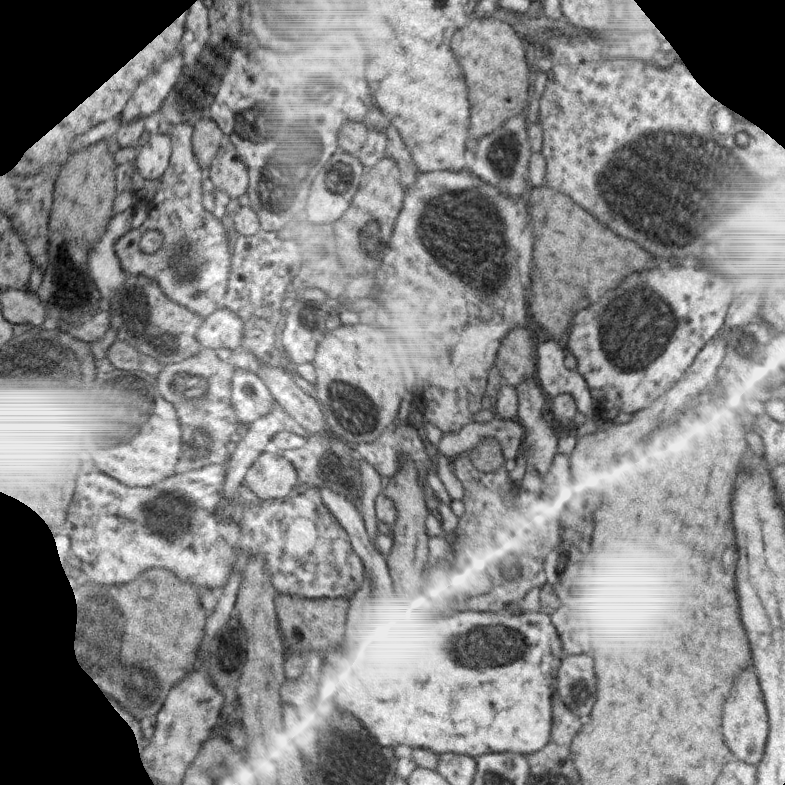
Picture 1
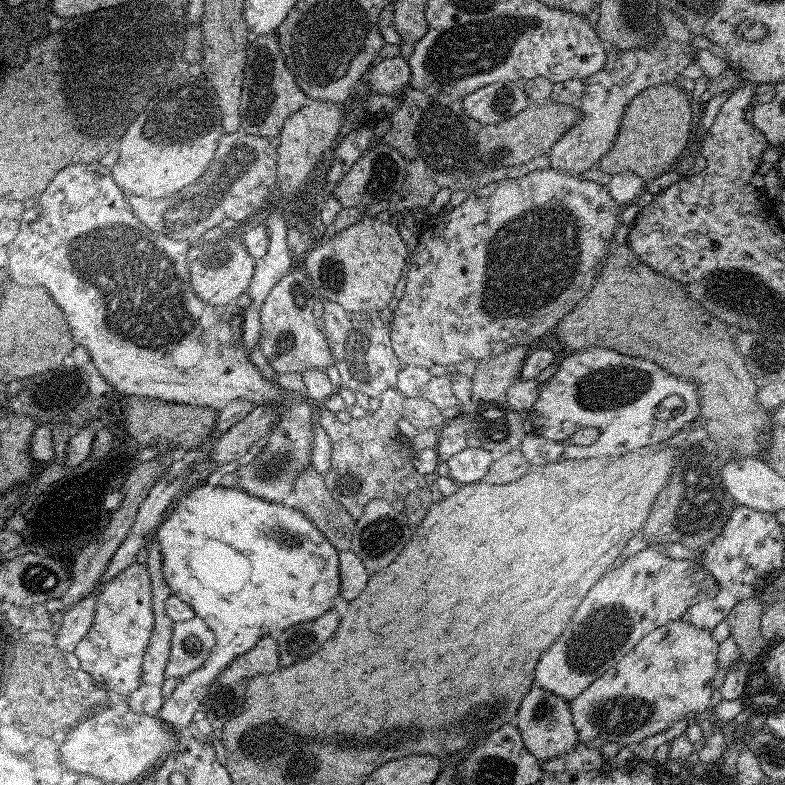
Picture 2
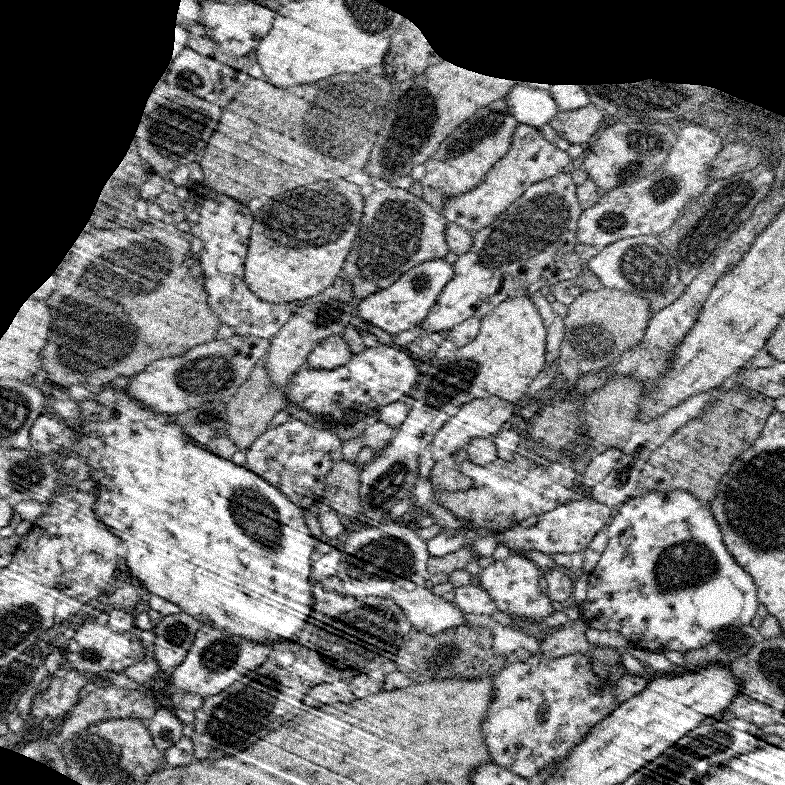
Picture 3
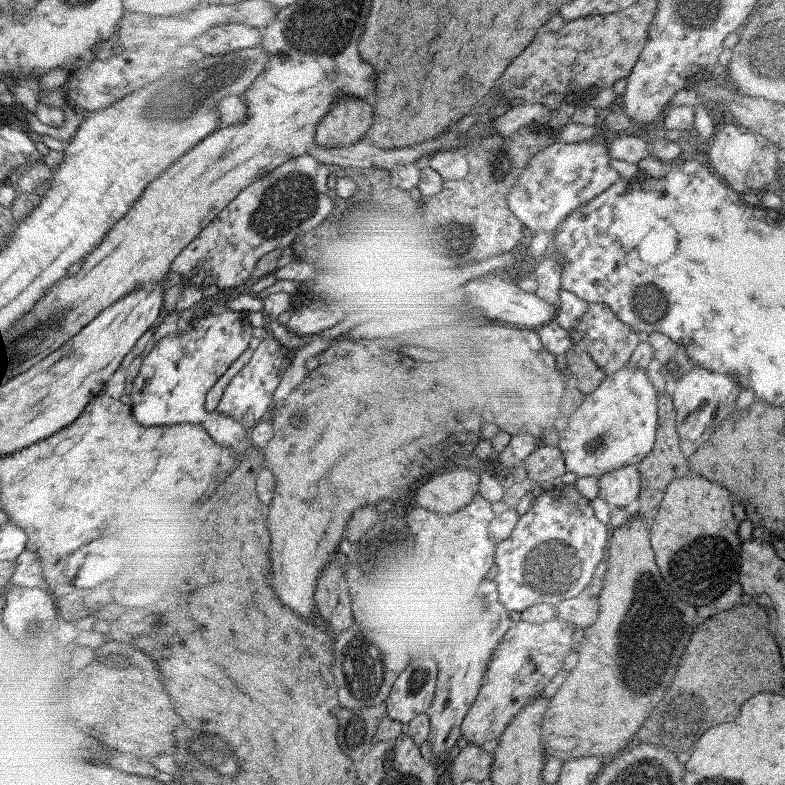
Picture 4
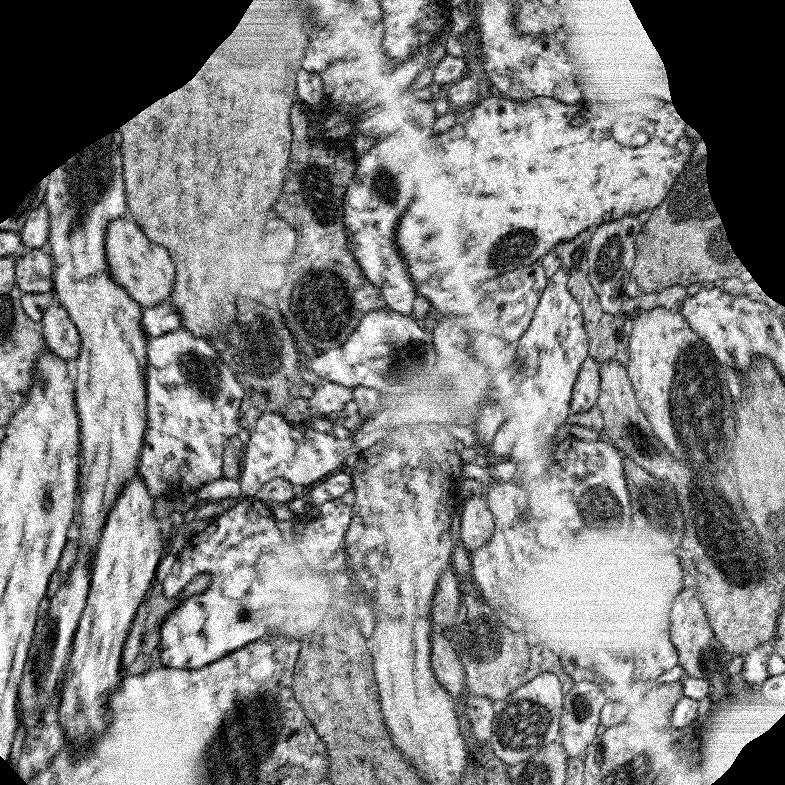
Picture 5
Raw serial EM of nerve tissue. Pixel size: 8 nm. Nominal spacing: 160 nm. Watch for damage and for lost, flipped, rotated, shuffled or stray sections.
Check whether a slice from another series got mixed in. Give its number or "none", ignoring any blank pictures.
none

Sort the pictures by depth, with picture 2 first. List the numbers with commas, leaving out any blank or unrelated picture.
2, 1, 3, 5, 4

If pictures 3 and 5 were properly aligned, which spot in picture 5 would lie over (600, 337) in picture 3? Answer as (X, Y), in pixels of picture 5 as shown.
(482, 658)

